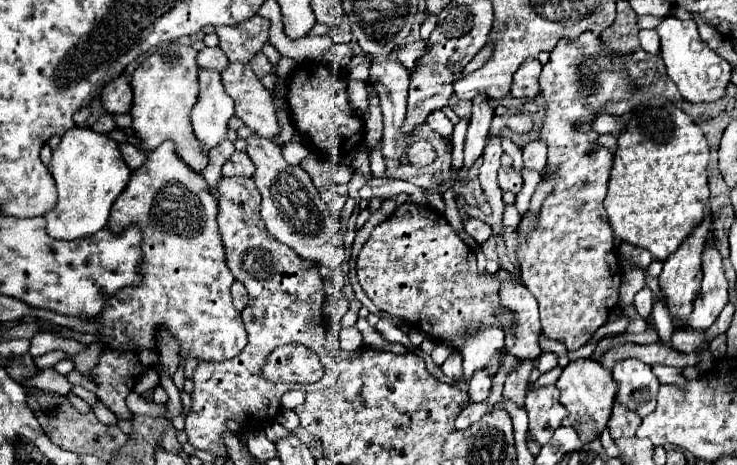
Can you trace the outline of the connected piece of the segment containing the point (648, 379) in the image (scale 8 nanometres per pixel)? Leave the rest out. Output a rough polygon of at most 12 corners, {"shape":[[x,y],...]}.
{"shape":[[637,358],[615,362],[617,404],[653,412],[659,380]]}

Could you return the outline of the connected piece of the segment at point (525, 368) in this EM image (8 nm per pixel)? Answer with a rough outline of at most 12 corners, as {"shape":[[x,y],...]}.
{"shape":[[531,360],[505,380],[503,398],[523,408],[529,390]]}

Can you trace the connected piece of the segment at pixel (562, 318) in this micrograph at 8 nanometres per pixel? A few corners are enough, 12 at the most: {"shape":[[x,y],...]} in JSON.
{"shape":[[601,36],[539,76],[553,192],[517,234],[541,330],[579,350],[617,306],[593,120],[633,98]]}

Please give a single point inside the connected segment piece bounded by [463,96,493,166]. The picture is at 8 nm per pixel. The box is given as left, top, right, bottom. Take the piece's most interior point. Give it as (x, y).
(476, 137)

